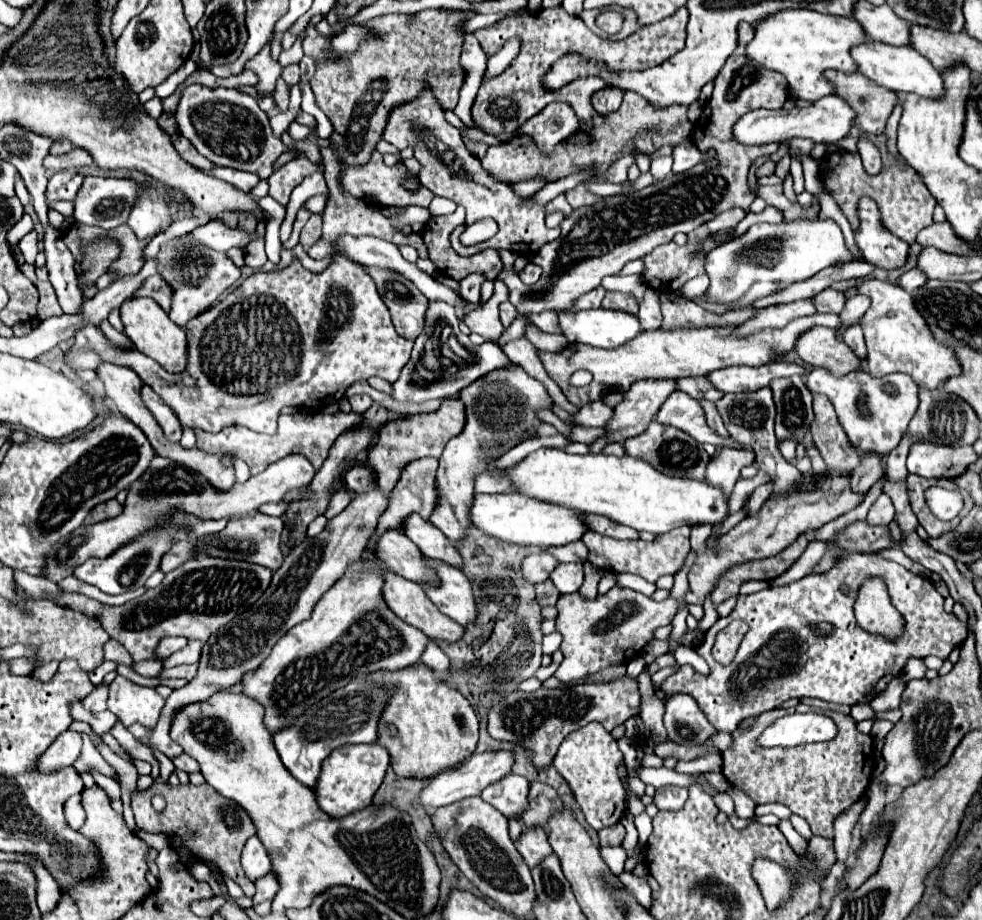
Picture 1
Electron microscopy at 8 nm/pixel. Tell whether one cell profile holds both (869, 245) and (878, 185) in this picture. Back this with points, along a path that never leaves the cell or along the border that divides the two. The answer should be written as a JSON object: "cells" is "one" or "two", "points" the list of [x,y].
{"cells":"two","points":[[854,231],[859,227],[859,202],[863,198],[869,197],[878,206],[882,225],[887,230],[890,230],[890,233],[893,233],[898,239]]}

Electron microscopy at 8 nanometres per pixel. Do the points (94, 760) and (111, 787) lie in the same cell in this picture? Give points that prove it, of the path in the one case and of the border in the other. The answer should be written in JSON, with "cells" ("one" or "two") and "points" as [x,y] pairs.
{"cells":"two","points":[[89,771],[89,768],[96,768],[100,773],[103,773],[104,775],[111,777],[112,779],[118,779]]}

